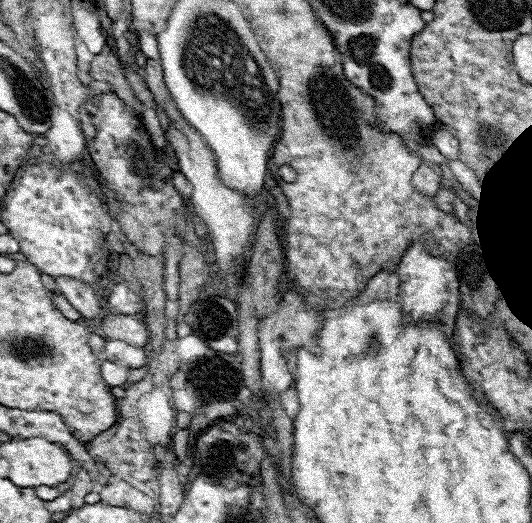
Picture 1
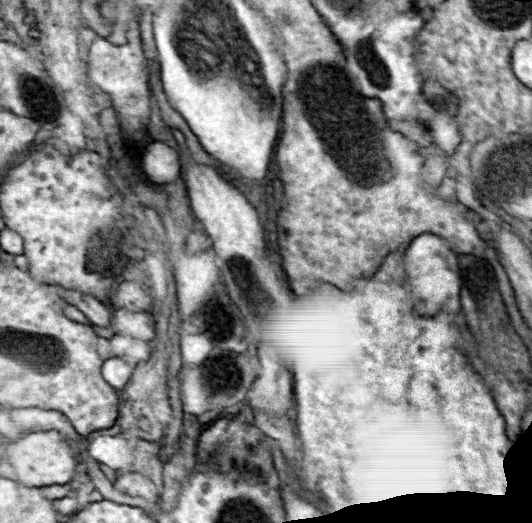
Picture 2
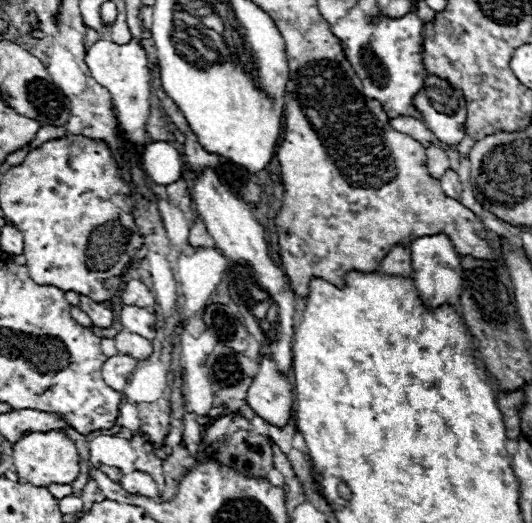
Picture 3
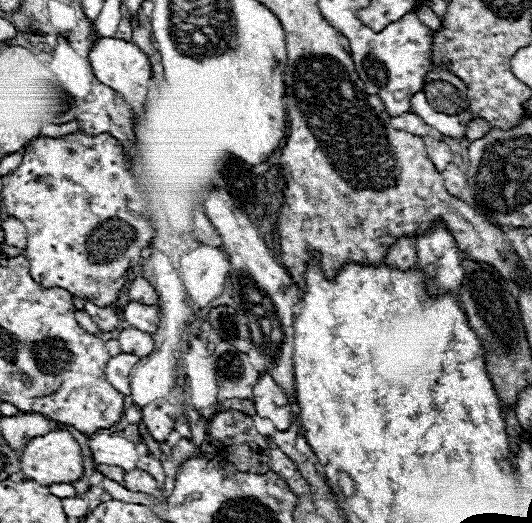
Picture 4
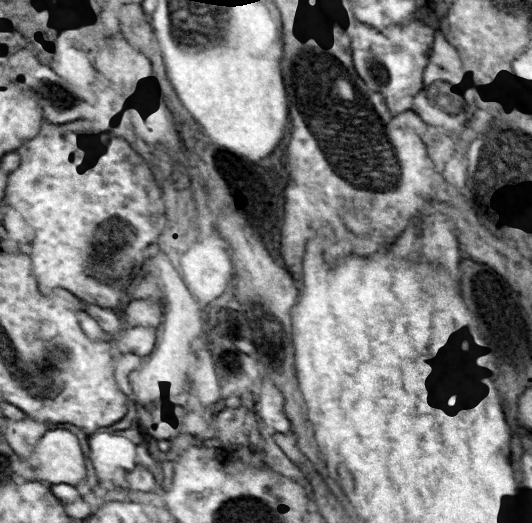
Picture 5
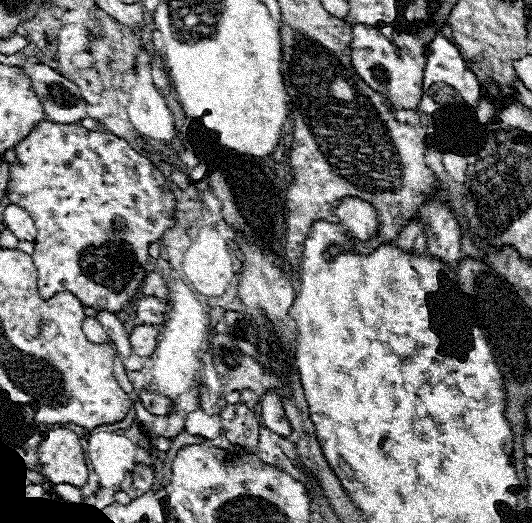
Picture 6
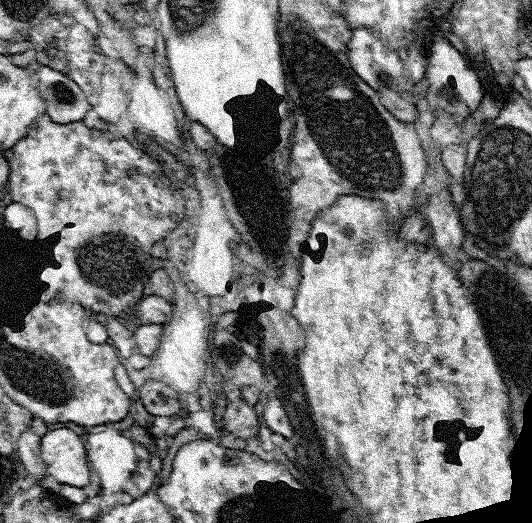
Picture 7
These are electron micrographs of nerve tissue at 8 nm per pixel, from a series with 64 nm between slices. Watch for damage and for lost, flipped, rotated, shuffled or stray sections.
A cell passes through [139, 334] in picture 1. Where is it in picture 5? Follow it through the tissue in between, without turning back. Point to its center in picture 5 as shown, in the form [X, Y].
[148, 314]

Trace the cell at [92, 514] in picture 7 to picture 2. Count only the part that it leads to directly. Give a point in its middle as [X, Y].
[66, 506]

